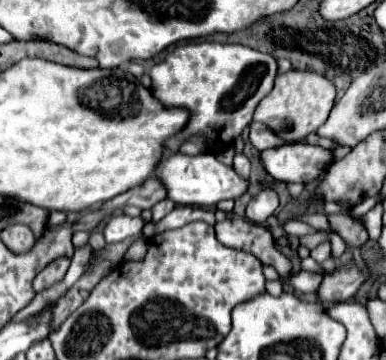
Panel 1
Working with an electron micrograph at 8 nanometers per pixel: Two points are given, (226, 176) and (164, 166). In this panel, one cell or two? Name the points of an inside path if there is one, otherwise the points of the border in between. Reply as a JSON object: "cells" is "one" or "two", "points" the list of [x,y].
{"cells":"one","points":[[215,165],[200,183]]}

